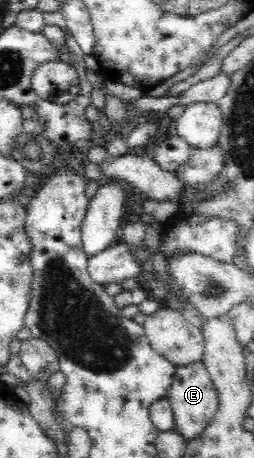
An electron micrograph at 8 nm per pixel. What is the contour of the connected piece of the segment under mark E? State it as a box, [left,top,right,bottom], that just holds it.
[166,361,218,441]

